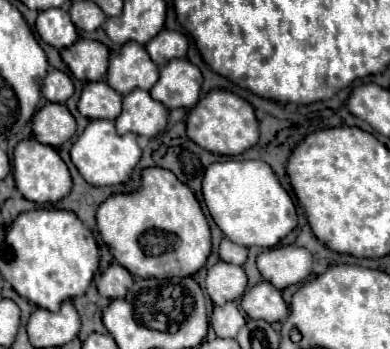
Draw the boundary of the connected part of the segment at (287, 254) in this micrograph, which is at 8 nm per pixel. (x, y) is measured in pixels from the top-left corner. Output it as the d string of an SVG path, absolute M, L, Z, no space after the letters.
M282 245L258 255L258 269L276 289L304 281L312 273L312 253L306 247Z

